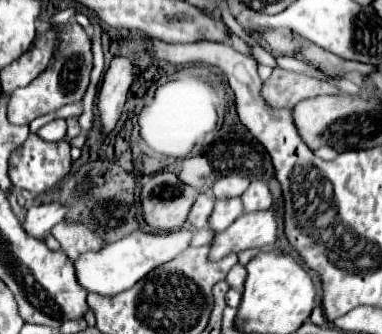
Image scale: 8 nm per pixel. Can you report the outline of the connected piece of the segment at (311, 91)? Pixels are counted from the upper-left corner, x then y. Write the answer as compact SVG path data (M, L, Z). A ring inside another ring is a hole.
M274 68L270 78L262 84L262 98L268 102L268 106L278 108L292 108L300 100L322 94L340 94L340 92L330 82L282 68Z

